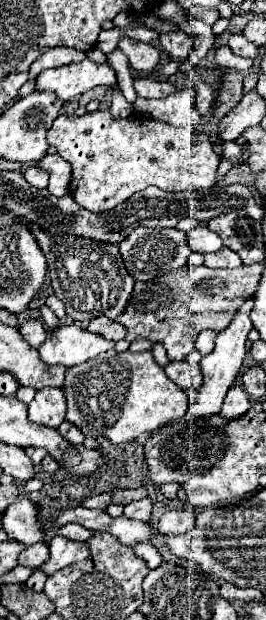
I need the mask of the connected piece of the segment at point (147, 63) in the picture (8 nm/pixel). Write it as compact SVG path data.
M123 38L119 42L119 48L123 48L123 52L129 56L131 68L139 72L153 72L161 60L161 50L153 44Z

